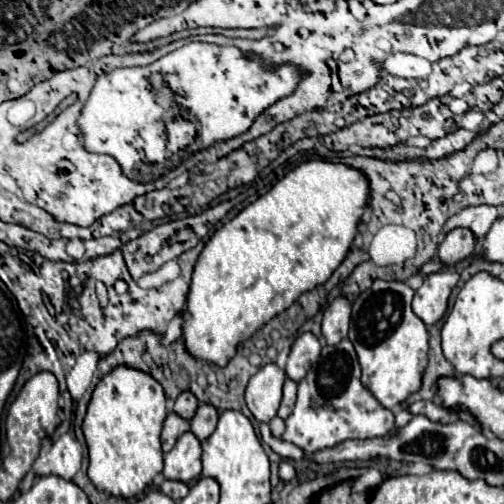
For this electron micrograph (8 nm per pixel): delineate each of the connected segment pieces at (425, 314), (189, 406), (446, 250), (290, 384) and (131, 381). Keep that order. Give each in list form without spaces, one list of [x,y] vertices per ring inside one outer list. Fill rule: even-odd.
[[[450,270],[436,272],[436,274],[430,274],[424,280],[424,284],[415,291],[412,310],[416,312],[418,318],[422,318],[426,326],[436,324],[444,316],[452,288],[458,284],[458,280],[460,276],[456,272],[450,272]],[[418,298],[420,298],[420,304],[418,304]]]
[[[184,392],[184,394],[180,394],[180,396],[176,398],[174,412],[176,412],[178,416],[182,416],[184,420],[190,420],[190,418],[194,416],[196,408],[198,408],[198,400],[196,400],[196,396],[194,396],[194,394]]]
[[[456,228],[452,232],[446,234],[446,240],[438,246],[438,258],[452,266],[464,258],[468,258],[476,248],[476,236],[472,234],[472,230],[464,230],[464,228]]]
[[[288,378],[288,380],[284,382],[284,398],[282,398],[278,416],[280,416],[280,418],[288,418],[290,412],[292,412],[292,408],[294,408],[294,402],[296,402],[296,382]]]
[[[116,366],[112,374],[106,374],[92,392],[82,424],[90,454],[88,476],[92,484],[122,498],[142,492],[162,472],[160,432],[164,418],[166,394],[150,374],[140,374],[140,370],[132,370],[130,366]]]

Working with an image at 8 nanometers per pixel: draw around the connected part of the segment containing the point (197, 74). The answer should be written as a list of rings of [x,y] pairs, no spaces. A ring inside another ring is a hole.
[[[190,42],[150,66],[118,68],[110,74],[98,76],[92,94],[82,108],[78,126],[84,134],[86,150],[110,154],[118,160],[128,178],[150,182],[178,166],[190,154],[208,148],[218,140],[228,140],[246,132],[264,108],[292,94],[298,80],[300,74],[294,66],[286,64],[268,70],[260,64],[258,56],[244,54],[234,46]]]

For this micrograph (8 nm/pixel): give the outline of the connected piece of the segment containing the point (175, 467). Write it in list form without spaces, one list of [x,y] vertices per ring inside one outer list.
[[[184,432],[176,446],[164,454],[164,478],[190,482],[202,474],[202,442],[192,434]]]

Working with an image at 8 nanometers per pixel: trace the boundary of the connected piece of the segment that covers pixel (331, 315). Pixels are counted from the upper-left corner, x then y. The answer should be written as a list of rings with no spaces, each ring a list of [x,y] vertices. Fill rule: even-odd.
[[[346,296],[334,298],[334,302],[330,302],[330,306],[324,310],[322,334],[328,340],[328,344],[338,344],[342,338],[346,338],[350,326],[350,312],[352,304]]]

